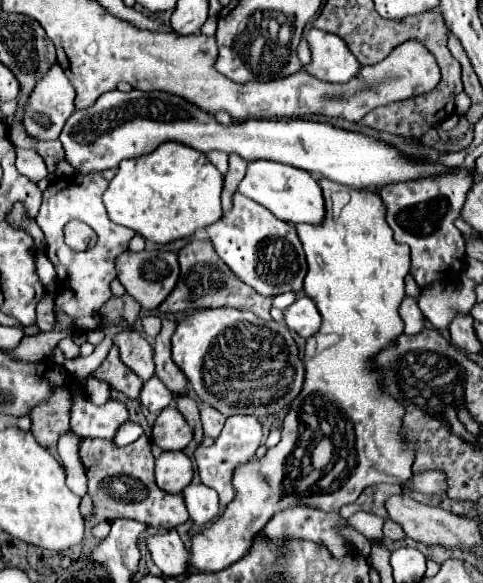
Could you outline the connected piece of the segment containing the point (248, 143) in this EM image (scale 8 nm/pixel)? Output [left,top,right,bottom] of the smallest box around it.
[60,90,444,188]

